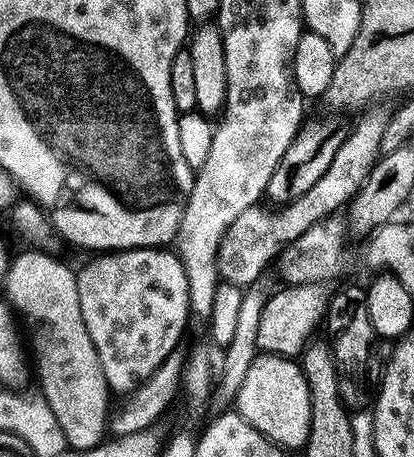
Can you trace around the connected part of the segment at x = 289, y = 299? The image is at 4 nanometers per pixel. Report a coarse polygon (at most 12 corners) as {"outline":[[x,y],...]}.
{"outline":[[323,284],[272,291],[257,346],[295,358],[324,323]]}

